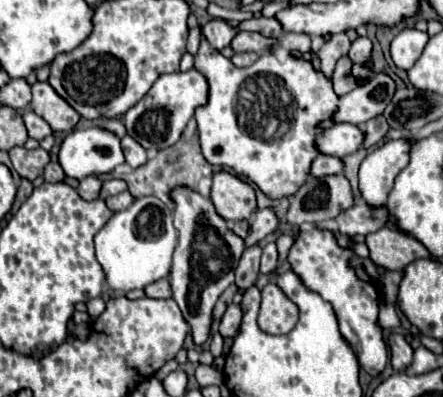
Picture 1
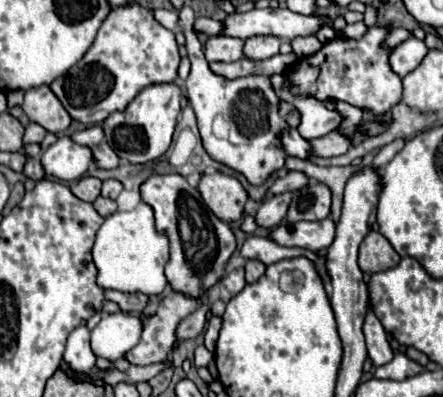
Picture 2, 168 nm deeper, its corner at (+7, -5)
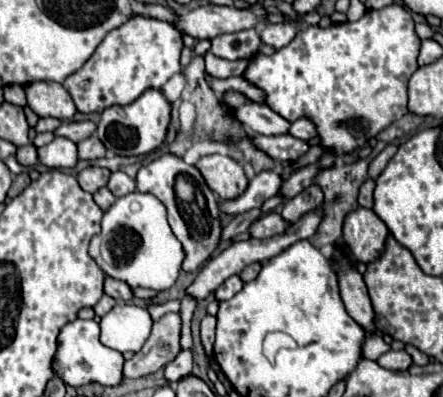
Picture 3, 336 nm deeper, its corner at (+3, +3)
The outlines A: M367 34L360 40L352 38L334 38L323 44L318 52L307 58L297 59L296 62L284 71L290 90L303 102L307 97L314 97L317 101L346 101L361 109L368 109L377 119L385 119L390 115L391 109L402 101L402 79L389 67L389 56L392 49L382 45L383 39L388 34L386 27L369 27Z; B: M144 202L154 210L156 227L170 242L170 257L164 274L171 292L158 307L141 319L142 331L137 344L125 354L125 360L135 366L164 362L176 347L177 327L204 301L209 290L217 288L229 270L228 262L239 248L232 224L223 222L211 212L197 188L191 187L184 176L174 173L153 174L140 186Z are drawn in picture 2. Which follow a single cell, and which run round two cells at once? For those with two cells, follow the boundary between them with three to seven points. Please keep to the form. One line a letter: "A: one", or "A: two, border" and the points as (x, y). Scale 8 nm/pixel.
A: one
B: two, border (171, 292), (177, 291), (190, 298), (206, 296)

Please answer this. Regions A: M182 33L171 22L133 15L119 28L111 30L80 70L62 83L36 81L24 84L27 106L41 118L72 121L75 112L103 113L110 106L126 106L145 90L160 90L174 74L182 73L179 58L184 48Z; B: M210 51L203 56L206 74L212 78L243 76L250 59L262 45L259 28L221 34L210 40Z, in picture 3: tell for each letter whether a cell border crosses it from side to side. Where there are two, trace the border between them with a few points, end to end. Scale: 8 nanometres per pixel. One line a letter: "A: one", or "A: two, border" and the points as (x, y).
A: two, border (62, 83), (64, 89), (72, 97), (77, 110)
B: two, border (209, 51), (225, 59), (249, 59)

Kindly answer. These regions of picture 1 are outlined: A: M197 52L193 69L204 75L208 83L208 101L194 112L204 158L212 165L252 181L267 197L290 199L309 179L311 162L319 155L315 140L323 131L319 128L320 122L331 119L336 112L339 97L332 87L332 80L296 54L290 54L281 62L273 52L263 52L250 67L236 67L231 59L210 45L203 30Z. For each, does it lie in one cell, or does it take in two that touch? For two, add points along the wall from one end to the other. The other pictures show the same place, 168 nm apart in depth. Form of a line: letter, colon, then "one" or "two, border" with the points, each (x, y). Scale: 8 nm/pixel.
A: one

